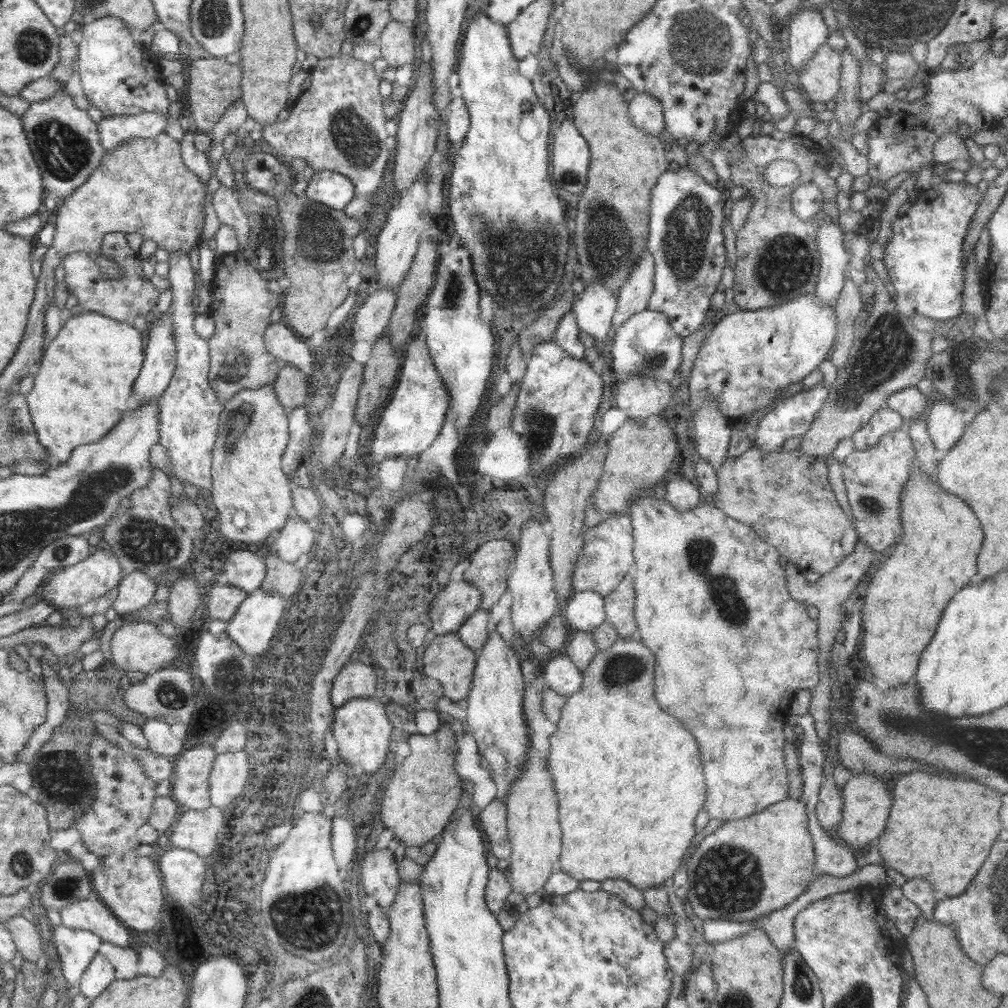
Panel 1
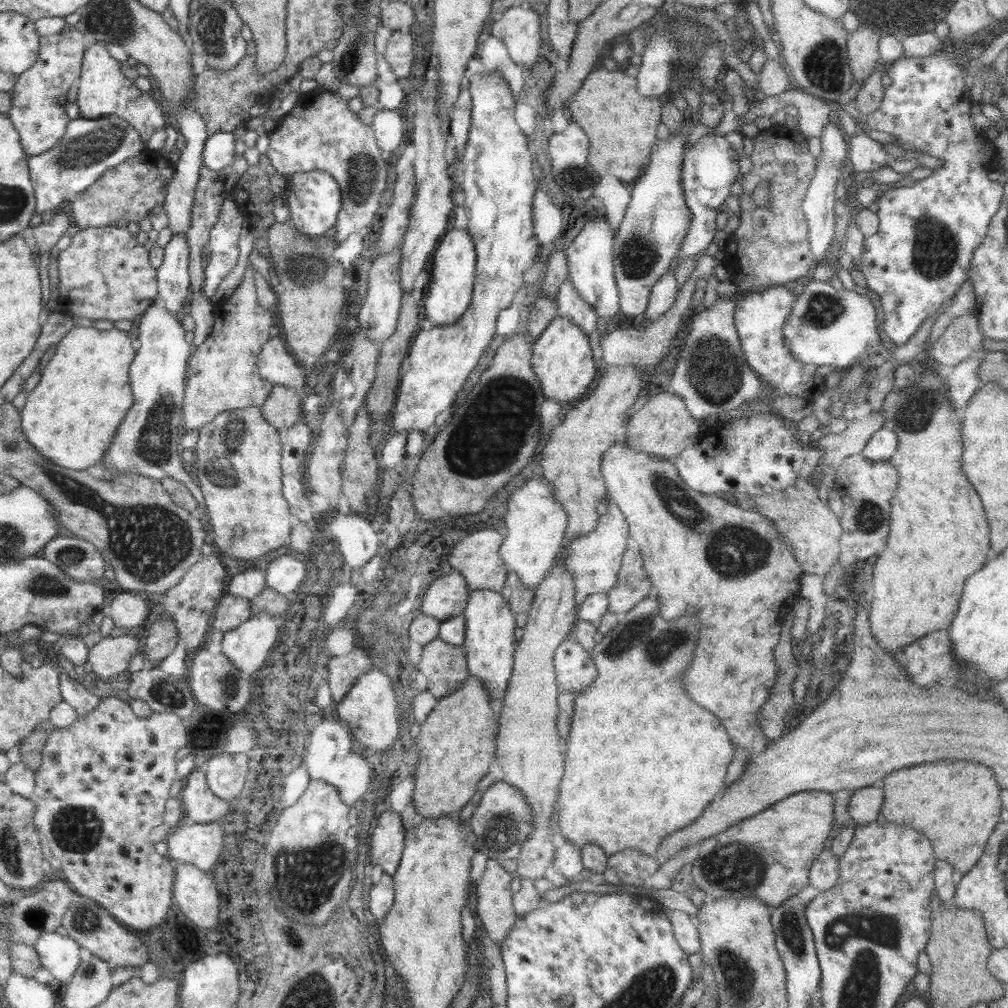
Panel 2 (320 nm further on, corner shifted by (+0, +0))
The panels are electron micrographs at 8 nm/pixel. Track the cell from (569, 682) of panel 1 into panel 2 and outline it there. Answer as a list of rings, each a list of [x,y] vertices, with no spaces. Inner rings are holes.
[[[572,635],[557,648],[553,662],[561,692],[584,692],[596,680],[597,668],[584,649]]]

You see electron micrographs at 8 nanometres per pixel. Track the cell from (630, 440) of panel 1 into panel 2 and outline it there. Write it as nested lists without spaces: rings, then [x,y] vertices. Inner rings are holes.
[[[654,392],[646,404],[632,413],[623,435],[629,449],[650,453],[662,460],[674,460],[687,444],[697,439],[697,420],[688,412],[685,402],[678,395],[668,392]]]

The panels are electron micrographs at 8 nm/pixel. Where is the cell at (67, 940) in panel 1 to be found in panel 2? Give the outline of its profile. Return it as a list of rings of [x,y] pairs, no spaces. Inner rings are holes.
[[[43,932],[34,943],[42,967],[51,972],[57,987],[65,985],[80,964],[81,946],[72,938],[54,932]]]

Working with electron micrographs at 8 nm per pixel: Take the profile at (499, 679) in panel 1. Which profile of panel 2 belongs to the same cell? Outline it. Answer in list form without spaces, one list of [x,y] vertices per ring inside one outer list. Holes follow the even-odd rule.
[[[471,590],[463,615],[466,630],[462,647],[466,654],[469,674],[478,677],[483,682],[491,699],[502,696],[508,686],[508,681],[513,671],[515,648],[517,647],[514,637],[514,629],[517,627],[517,624],[514,613],[510,608],[510,601],[498,592],[492,592],[490,590]]]

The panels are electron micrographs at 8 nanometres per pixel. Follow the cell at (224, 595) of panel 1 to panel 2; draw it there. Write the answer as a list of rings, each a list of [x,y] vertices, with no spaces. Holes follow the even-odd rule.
[[[225,592],[215,608],[215,614],[212,616],[211,630],[228,632],[246,622],[251,615],[250,600],[234,597]]]

